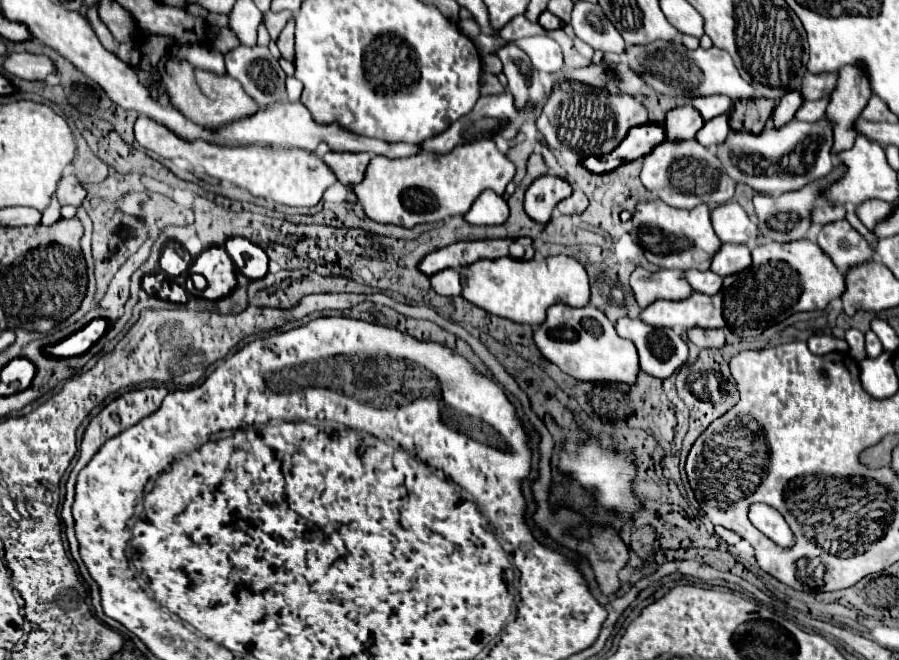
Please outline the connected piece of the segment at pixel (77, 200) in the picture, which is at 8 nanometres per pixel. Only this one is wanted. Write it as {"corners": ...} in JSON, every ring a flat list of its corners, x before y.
{"corners":[[63,173,59,185,57,185,57,191,55,191,57,199,61,205,75,205,79,207,83,197,85,197,85,189,79,181,75,181,75,175,73,173]]}

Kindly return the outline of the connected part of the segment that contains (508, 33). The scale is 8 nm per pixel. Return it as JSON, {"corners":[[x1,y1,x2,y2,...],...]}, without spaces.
{"corners":[[517,15,515,19,511,19,501,31,499,35,505,39,505,41,517,41,521,37,531,37,531,35,539,35,539,25,535,23,529,23,523,15]]}

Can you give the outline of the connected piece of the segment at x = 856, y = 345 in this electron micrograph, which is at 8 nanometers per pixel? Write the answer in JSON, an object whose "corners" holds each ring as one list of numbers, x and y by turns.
{"corners":[[849,329,845,333,845,341,849,343,849,353,853,355,853,359,859,363,863,359,867,359,867,353,865,353,865,337,861,331,857,329]]}

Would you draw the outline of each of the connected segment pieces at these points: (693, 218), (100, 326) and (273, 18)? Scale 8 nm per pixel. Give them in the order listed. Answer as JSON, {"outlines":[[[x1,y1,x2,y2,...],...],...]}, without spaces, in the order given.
{"outlines":[[[649,199,637,205,631,221,633,221,633,233,637,235,637,243,643,247,649,263,661,269,707,271,721,245,719,237,711,227,709,215,711,211,707,205,699,205,693,209,675,209,667,207,667,203,659,199]],[[95,319,87,327,71,333,65,339,61,339,59,343,47,345,43,349,43,353,47,357,53,357,53,359,67,359,67,357,83,355,93,343,97,343,101,339,101,335,105,333,105,329,107,329,107,321,105,319]],[[268,11,263,14,263,23,265,23,265,27,267,27,267,31,269,31,269,35,271,35,273,41,277,41,279,33,281,33,283,27,285,27,285,23,287,23,291,17,293,17,293,13,289,11,279,13]]]}

